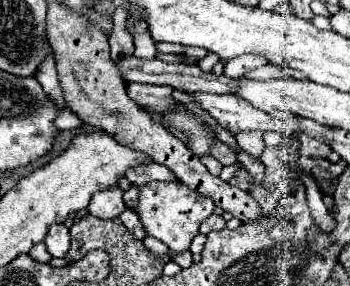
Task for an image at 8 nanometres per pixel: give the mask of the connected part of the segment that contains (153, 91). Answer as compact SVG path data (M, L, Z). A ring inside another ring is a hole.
M127 84L127 96L129 96L135 104L139 104L143 110L147 110L149 114L161 116L161 120L163 120L165 126L183 132L185 138L187 138L187 146L189 146L189 150L191 150L195 156L199 156L199 158L201 158L201 156L211 156L213 144L219 142L217 132L215 132L201 116L197 116L195 112L189 112L183 102L177 102L177 100L173 98L173 88L167 88L167 86L151 86L151 84Z

